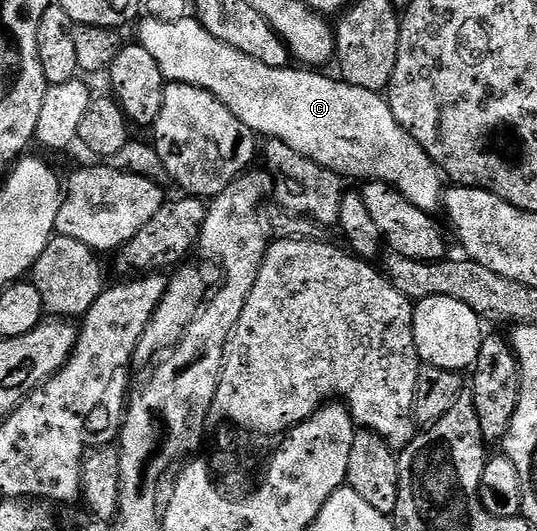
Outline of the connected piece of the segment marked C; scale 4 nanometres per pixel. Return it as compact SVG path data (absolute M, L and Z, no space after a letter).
M147 17L138 27L138 46L149 49L167 83L184 83L213 93L256 136L284 142L340 177L385 183L421 211L440 210L439 168L393 117L380 92L330 79L315 69L265 65L217 41L195 17L168 23Z

